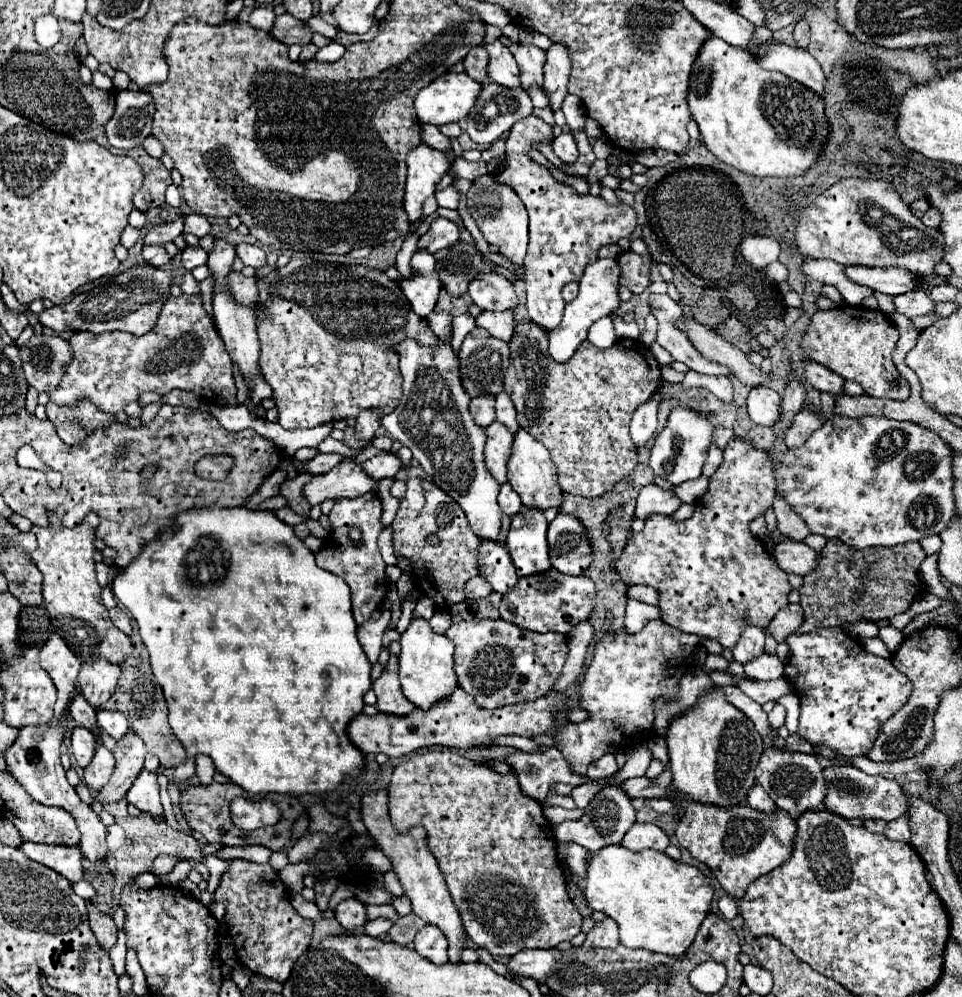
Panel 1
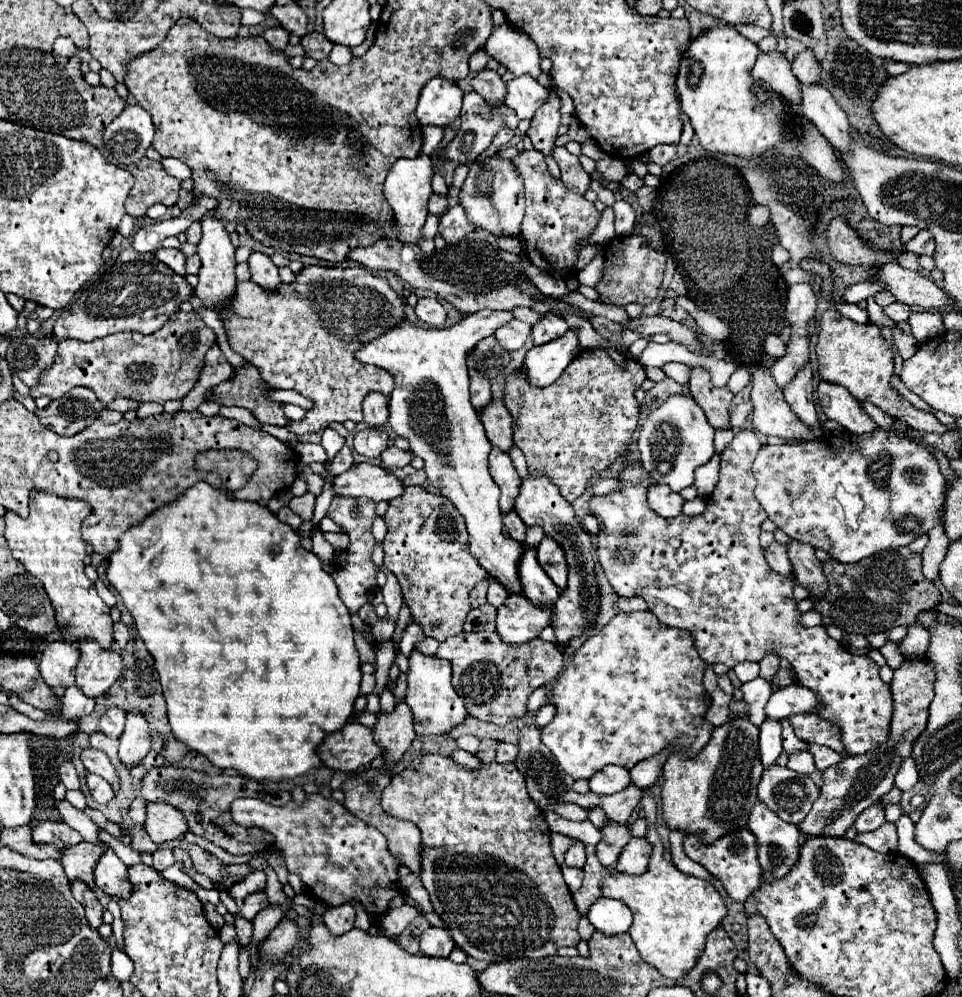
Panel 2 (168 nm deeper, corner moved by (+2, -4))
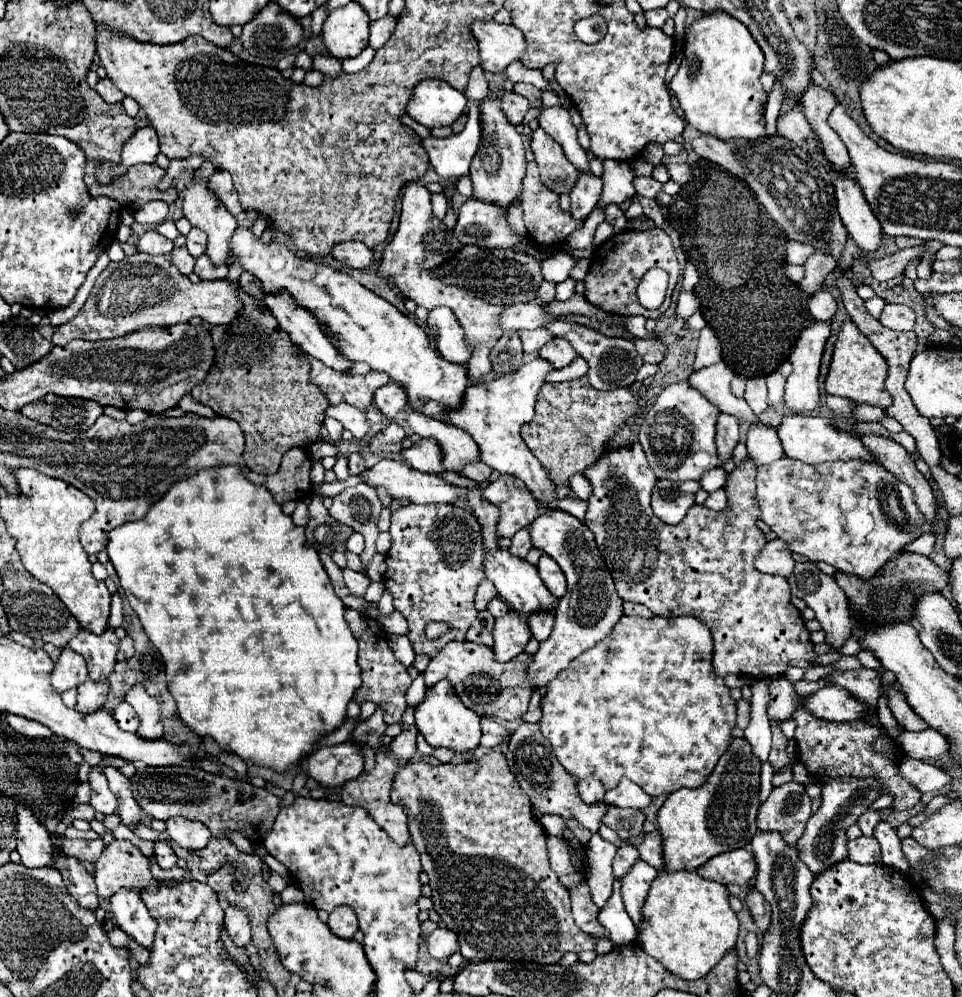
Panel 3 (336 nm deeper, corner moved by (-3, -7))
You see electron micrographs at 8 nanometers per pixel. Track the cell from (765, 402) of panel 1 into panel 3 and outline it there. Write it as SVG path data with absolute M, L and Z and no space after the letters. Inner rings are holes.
M783 416L781 424L775 428L781 442L785 456L801 460L805 464L821 464L827 460L851 460L851 458L861 458L861 460L873 460L873 456L865 450L859 438L851 436L845 430L839 430L829 418L813 418L813 416Z

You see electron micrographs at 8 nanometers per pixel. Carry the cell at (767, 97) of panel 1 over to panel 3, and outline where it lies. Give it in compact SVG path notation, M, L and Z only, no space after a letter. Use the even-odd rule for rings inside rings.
M725 12L707 14L699 20L695 20L685 36L685 50L683 50L683 62L679 66L679 72L671 80L671 90L677 96L685 120L689 126L697 128L701 134L709 134L721 140L759 140L765 138L765 104L767 104L767 92L763 90L759 82L759 74L763 72L763 52L757 48L757 42L749 34L749 30L739 22L733 20Z

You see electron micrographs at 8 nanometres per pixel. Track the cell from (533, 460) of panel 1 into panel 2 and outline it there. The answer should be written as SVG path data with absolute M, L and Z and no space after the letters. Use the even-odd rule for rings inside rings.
M528 475L526 481L522 481L520 495L516 497L516 513L528 527L542 527L544 535L552 537L564 551L564 557L568 561L568 587L556 601L556 609L552 615L550 627L556 633L554 645L562 651L570 639L580 637L580 633L588 631L596 619L598 619L598 609L600 609L600 585L596 579L596 563L592 555L592 541L586 537L586 531L582 525L576 521L574 509L564 497L560 497L560 491L548 483L544 475L534 477Z

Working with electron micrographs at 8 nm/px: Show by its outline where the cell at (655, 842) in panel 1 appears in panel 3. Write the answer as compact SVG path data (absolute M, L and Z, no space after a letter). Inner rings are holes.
M637 860L631 868L631 872L627 872L623 878L621 878L621 892L623 892L623 902L625 902L625 908L629 912L629 916L633 918L637 930L639 930L639 920L641 920L641 906L643 906L643 900L649 892L649 886L651 882L655 880L657 876L657 870L647 864L645 860Z

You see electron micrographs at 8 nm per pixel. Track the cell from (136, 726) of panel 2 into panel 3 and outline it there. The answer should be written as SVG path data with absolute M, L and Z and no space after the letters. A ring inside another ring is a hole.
M133 686L125 698L137 712L141 724L137 734L145 740L159 740L163 736L163 722L159 704L145 692L143 686Z

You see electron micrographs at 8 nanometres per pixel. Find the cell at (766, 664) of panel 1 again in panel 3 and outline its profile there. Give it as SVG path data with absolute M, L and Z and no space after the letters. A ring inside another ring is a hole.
M757 680L751 684L751 690L751 722L745 728L745 738L751 742L753 752L761 758L761 762L765 762L771 750L771 728L767 718L769 688L765 680Z

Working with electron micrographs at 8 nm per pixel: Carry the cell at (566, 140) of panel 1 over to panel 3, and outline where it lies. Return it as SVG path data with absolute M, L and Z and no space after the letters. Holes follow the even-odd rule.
M577 170L577 184L571 196L571 214L577 220L585 220L595 208L601 194L601 178Z

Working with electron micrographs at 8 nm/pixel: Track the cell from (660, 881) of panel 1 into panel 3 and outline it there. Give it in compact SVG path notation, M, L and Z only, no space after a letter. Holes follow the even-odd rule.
M661 868L641 910L643 930L637 934L637 944L683 980L705 976L737 940L739 922L727 896L729 892L723 884L705 880L697 872L665 872Z

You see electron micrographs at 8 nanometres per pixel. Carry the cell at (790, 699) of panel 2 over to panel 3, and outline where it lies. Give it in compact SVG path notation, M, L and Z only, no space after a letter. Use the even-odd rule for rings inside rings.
M825 686L817 690L815 694L807 696L801 706L813 716L831 722L851 722L861 718L861 714L867 710L865 704L857 704L857 700L839 686Z

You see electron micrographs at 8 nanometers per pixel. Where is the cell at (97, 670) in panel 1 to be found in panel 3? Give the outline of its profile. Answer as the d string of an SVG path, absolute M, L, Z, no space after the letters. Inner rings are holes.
M107 628L105 634L101 636L89 630L79 630L79 634L73 640L69 640L69 648L79 652L87 660L91 680L97 682L109 680L117 664L117 648L119 648L119 638L111 628Z

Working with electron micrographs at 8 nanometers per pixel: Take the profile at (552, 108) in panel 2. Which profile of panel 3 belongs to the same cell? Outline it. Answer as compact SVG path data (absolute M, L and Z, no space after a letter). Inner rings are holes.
M537 128L533 132L531 150L535 154L535 162L539 164L541 180L557 194L569 194L577 180L577 170L569 164L569 160L565 160L561 146L543 128Z

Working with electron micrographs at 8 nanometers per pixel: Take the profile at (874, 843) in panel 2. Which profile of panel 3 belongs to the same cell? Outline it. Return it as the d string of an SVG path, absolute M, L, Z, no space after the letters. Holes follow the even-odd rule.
M861 836L857 840L849 840L849 860L859 864L877 864L881 862L881 846L875 836Z

